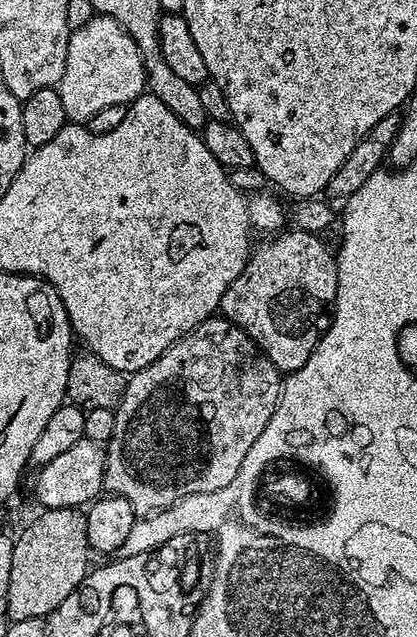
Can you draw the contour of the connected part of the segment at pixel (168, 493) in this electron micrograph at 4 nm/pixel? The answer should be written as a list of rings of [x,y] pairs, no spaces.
[[[215,315],[172,343],[160,359],[129,374],[124,395],[114,410],[116,427],[112,427],[112,439],[104,445],[105,492],[128,499],[135,514],[149,515],[172,507],[188,495],[228,487],[236,479],[244,455],[260,439],[260,431],[268,427],[268,419],[272,419],[282,396],[284,377],[273,364],[277,365],[239,325]]]

